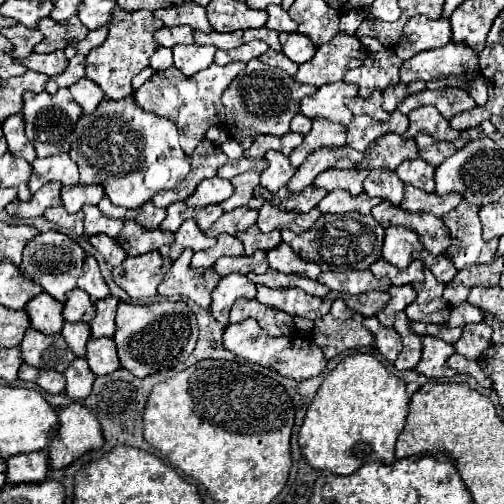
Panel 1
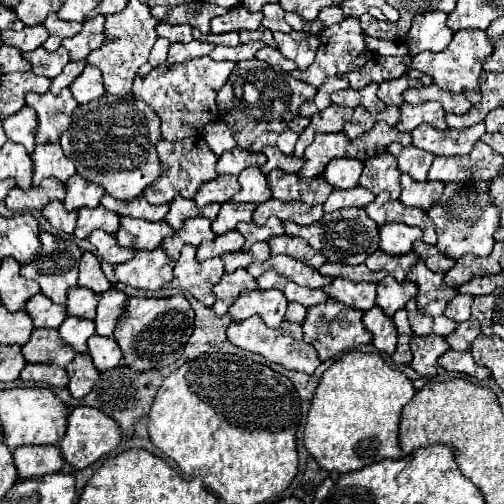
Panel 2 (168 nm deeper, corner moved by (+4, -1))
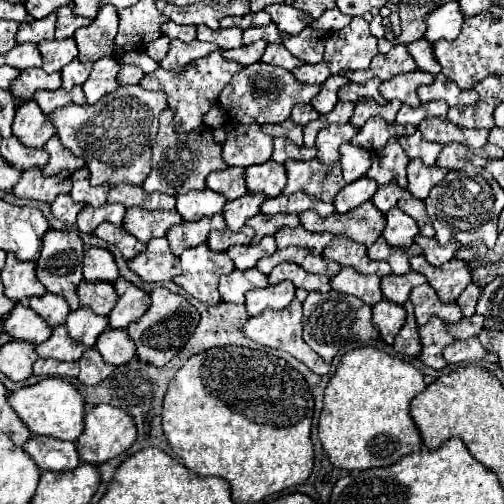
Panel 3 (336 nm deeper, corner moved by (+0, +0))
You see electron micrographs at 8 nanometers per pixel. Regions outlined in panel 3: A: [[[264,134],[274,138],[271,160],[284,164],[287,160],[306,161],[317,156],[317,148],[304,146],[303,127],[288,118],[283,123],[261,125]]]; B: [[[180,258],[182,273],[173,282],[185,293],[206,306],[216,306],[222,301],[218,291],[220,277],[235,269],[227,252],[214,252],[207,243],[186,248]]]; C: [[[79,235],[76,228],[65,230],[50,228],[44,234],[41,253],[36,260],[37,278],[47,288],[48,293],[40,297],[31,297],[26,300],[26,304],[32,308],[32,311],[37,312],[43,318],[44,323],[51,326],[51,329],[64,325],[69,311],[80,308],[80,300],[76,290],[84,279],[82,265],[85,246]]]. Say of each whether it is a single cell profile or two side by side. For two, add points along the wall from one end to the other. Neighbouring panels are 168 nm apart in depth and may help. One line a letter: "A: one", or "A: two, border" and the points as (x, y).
A: two, border (274, 139), (277, 136), (287, 137), (294, 143), (303, 146)
B: one
C: two, border (48, 293), (60, 295), (66, 301), (70, 310)

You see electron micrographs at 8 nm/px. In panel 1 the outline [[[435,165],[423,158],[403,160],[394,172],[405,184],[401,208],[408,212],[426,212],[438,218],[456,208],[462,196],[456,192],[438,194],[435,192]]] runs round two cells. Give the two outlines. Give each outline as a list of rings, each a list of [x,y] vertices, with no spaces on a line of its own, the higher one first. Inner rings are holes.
[[[423,158],[403,160],[394,172],[404,184],[411,184],[424,192],[435,192],[434,171],[435,165],[426,162]]]
[[[405,184],[400,206],[408,212],[426,212],[442,218],[447,212],[456,208],[460,200],[462,196],[456,192],[440,195],[436,192],[424,192],[411,184]]]

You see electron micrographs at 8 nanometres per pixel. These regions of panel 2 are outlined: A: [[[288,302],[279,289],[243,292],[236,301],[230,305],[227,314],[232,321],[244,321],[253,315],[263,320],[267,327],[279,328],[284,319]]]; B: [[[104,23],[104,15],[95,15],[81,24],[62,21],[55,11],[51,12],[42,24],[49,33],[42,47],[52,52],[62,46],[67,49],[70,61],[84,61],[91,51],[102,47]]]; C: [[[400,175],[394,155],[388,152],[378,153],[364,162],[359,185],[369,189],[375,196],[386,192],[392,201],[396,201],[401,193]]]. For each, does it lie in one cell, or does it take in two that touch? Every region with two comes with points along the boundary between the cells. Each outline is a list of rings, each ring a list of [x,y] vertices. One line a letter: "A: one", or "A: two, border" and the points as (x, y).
A: one
B: two, border (82, 24), (78, 32), (66, 37), (61, 42), (62, 45)
C: one

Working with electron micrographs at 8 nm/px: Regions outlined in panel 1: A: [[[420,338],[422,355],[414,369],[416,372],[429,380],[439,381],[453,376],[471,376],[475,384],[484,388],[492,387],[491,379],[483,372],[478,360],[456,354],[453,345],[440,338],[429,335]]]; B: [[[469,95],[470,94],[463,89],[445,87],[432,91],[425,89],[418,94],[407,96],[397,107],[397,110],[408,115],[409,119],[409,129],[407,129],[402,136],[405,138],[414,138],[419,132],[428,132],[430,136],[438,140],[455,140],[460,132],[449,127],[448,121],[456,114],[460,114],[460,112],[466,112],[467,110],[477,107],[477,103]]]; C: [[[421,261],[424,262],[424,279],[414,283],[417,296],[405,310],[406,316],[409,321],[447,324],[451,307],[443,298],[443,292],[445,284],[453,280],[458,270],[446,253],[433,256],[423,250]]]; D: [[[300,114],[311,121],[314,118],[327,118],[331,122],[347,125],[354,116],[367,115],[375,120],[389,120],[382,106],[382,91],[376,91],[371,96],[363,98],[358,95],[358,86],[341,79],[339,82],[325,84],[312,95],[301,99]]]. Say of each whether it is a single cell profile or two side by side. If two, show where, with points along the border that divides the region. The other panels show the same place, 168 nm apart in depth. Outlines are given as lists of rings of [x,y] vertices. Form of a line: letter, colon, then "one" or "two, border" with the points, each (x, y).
A: two, border (454, 353), (446, 360), (446, 363), (459, 375)
B: two, border (407, 114), (422, 105), (430, 104), (447, 121)
C: two, border (424, 267), (433, 276), (444, 284)
D: two, border (358, 95), (351, 97), (345, 102), (346, 107), (353, 116)

